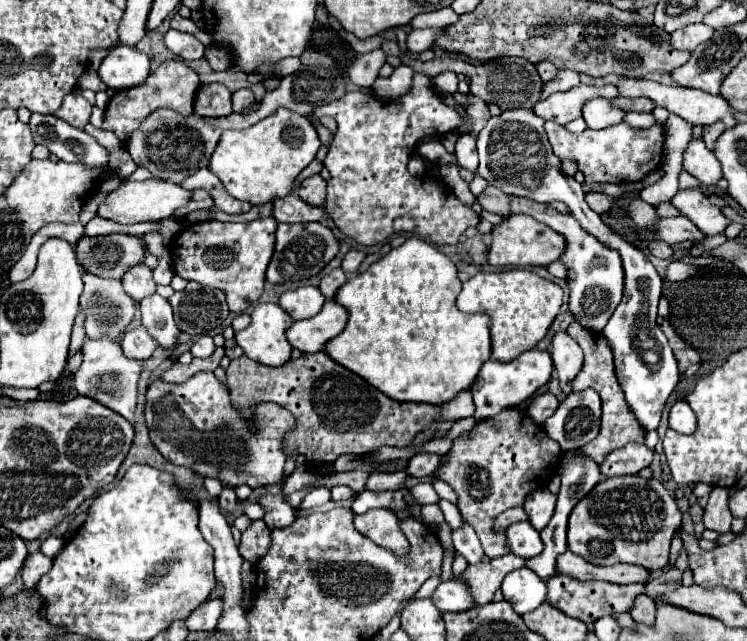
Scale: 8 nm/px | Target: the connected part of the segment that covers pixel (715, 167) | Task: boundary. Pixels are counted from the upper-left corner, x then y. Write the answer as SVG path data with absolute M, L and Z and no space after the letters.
M703 140L689 142L689 146L685 150L683 168L705 186L715 186L723 178L719 160L715 158L715 154L711 150L705 148Z

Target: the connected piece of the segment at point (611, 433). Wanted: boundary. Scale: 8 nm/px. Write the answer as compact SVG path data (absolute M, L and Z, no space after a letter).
M571 322L569 328L567 328L567 334L583 348L585 352L585 364L581 368L581 372L576 376L572 382L573 392L579 392L586 388L593 388L595 392L599 392L601 400L603 400L603 418L601 418L601 432L595 440L591 440L589 444L585 444L583 448L577 448L577 450L571 450L567 452L563 458L561 458L561 464L567 460L569 454L583 454L587 458L591 458L595 464L601 464L605 460L607 454L611 454L613 450L619 450L623 448L625 444L629 442L643 442L645 438L645 432L643 428L639 428L639 420L635 420L635 416L631 416L631 408L627 408L627 402L625 402L625 396L623 396L623 390L617 382L617 376L615 376L615 368L613 368L613 354L611 354L611 346L607 344L607 338L601 334L601 332L593 332L593 330L587 330L583 328L581 324L577 322Z

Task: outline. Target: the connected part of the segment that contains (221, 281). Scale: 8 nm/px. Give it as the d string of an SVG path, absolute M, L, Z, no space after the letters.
M273 216L257 218L253 222L217 222L217 220L209 220L209 222L193 224L193 226L185 228L183 232L179 232L173 238L171 246L169 246L171 248L171 258L175 262L175 274L185 278L185 280L195 280L199 284L223 290L225 296L227 296L229 310L241 314L253 302L257 302L257 298L263 292L265 270L267 270L267 264L269 264L269 260L273 256L275 230L277 230L277 222L273 220Z

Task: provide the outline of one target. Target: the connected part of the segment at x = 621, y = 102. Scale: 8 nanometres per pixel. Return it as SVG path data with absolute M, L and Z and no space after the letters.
M619 96L613 100L613 104L625 112L653 112L653 108L655 108L655 102L649 98L623 98L623 96Z

